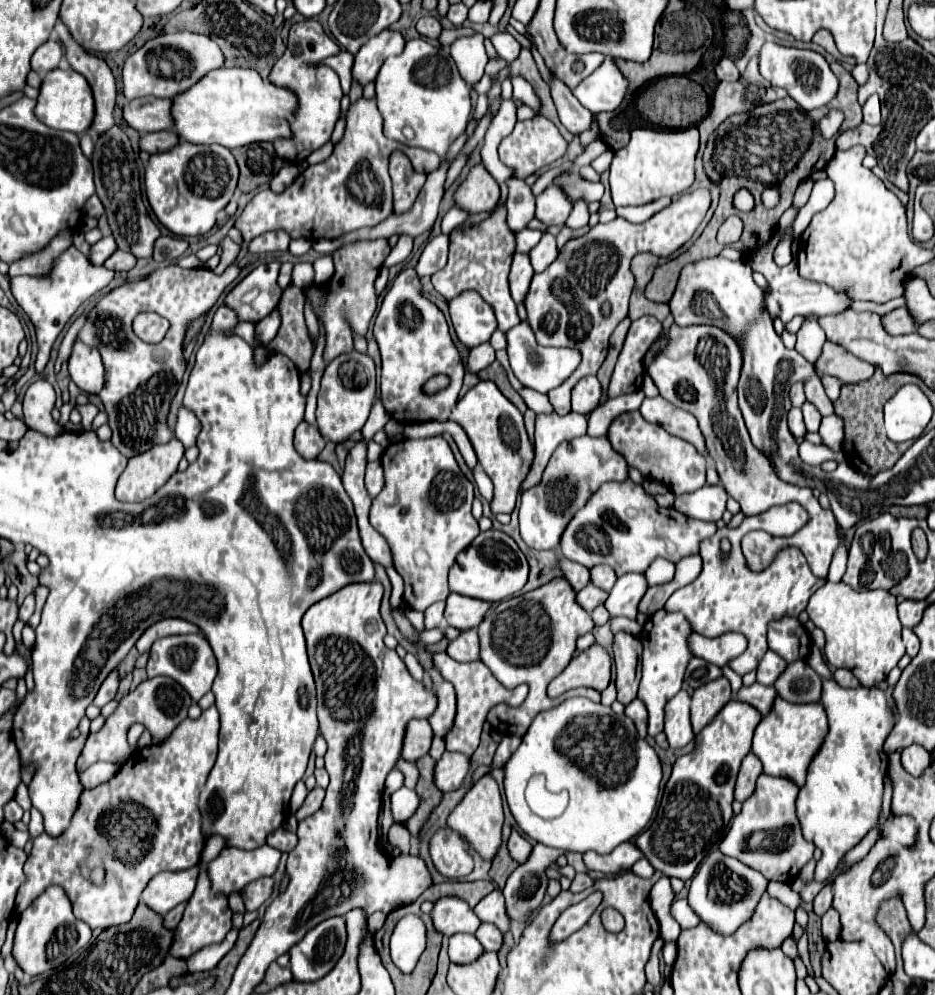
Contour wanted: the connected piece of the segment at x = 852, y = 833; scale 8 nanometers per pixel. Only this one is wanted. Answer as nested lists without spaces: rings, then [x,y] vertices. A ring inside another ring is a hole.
[[[823,679],[821,703],[827,711],[829,733],[821,743],[821,751],[817,751],[817,757],[813,757],[813,763],[809,765],[807,781],[799,789],[795,805],[803,837],[823,851],[823,857],[815,867],[817,881],[825,881],[843,855],[871,829],[879,829],[879,839],[891,841],[899,847],[913,847],[917,839],[917,825],[909,815],[897,817],[891,813],[885,823],[879,823],[883,779],[889,761],[883,743],[895,725],[895,715],[887,703],[885,691],[877,687],[845,689],[833,679]]]

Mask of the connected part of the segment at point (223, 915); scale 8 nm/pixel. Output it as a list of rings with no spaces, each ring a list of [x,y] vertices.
[[[203,861],[201,863],[201,873],[199,873],[199,879],[197,879],[195,893],[187,901],[183,919],[177,925],[175,933],[173,933],[173,945],[169,947],[169,955],[175,957],[175,959],[189,959],[199,949],[221,943],[225,939],[225,935],[229,933],[229,929],[233,927],[231,925],[231,917],[233,917],[233,913],[231,913],[229,905],[227,905],[227,899],[225,897],[219,897],[219,895],[213,897],[211,883],[209,883],[209,877],[207,877],[207,863]]]

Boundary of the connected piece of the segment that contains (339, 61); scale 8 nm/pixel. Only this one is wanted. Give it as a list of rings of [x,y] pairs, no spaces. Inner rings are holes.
[[[341,49],[337,55],[331,55],[323,60],[323,64],[329,65],[341,79],[341,89],[347,95],[351,87],[351,67],[353,67],[353,55],[349,55],[345,49]]]

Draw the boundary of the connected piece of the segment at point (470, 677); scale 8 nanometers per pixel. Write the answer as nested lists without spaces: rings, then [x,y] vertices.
[[[438,652],[433,655],[433,661],[437,665],[437,669],[441,671],[441,675],[453,683],[455,693],[457,693],[457,713],[455,713],[455,721],[453,727],[449,729],[449,733],[445,735],[445,749],[447,751],[457,751],[463,753],[465,757],[471,757],[473,751],[479,745],[479,735],[481,735],[481,727],[485,723],[485,717],[489,713],[489,709],[497,703],[507,703],[515,705],[517,703],[517,694],[513,690],[506,689],[489,673],[489,669],[483,665],[483,661],[473,661],[473,663],[459,663],[453,661],[446,652]]]

